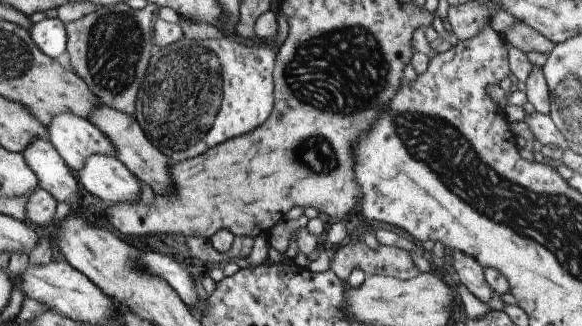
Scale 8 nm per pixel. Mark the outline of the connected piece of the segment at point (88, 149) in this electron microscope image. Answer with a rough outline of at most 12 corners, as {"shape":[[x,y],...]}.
{"shape":[[62,112],[46,129],[71,171],[92,154],[116,157],[87,118]]}

